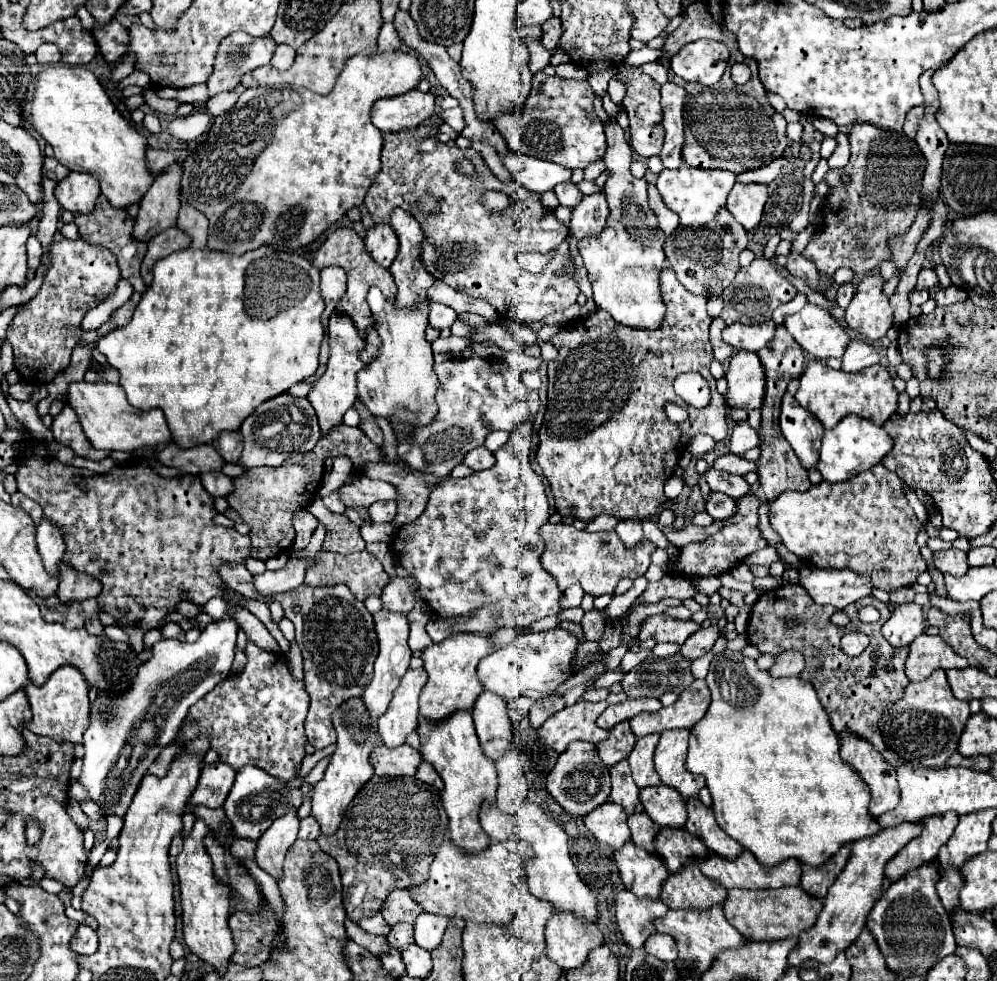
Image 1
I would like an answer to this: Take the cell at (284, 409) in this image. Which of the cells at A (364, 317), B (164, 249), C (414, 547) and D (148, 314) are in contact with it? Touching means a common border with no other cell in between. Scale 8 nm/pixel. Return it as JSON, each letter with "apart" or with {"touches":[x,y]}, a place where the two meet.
{"A":"apart","B":"apart","C":"apart","D":{"touches":[258,406]}}

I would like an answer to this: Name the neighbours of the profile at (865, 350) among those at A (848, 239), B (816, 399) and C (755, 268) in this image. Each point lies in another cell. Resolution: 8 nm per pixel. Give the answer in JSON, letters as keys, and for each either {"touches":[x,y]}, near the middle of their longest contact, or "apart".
{"A":"apart","B":{"touches":[861,368]},"C":"apart"}

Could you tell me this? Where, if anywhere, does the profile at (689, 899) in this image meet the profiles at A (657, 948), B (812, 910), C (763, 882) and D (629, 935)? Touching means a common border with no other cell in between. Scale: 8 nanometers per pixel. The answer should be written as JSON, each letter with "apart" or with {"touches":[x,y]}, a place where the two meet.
{"A":"apart","B":{"touches":[726,898]},"C":{"touches":[710,878]},"D":{"touches":[664,903]}}

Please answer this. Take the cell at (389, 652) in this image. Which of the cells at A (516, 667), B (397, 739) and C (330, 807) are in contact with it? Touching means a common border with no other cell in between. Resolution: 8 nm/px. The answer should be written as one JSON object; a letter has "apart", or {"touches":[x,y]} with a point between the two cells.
{"A":"apart","B":{"touches":[391,695]},"C":{"touches":[367,709]}}

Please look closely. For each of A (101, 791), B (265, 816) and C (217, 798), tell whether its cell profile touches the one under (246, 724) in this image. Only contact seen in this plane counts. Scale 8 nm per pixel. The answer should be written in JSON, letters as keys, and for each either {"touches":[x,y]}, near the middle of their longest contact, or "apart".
{"A":{"touches":[204,696]},"B":{"touches":[263,770]},"C":{"touches":[222,762]}}

